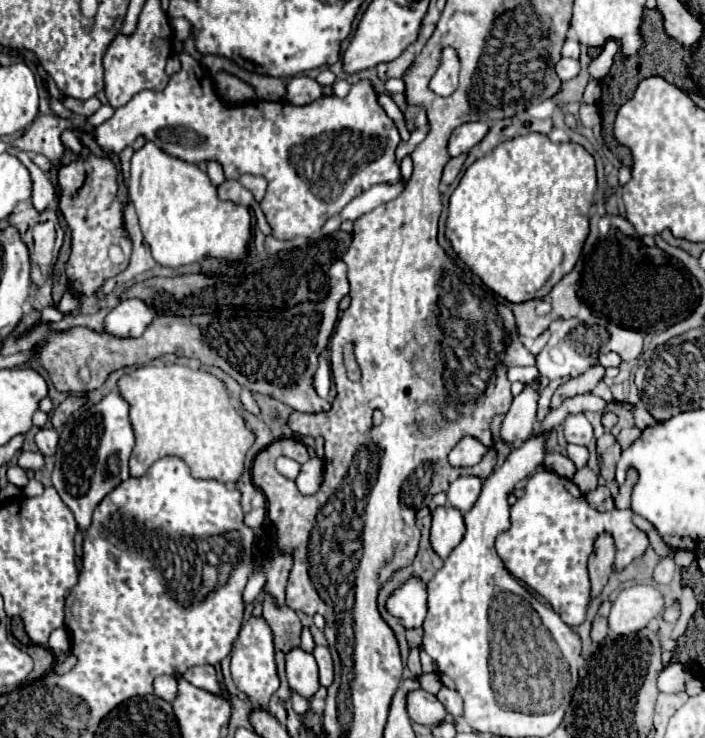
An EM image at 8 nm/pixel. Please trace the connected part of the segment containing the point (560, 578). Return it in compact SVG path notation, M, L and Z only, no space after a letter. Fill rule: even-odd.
M536 470L526 484L524 496L510 506L510 528L496 538L496 552L512 576L548 600L568 626L586 620L590 602L588 556L600 532L610 532L616 542L616 568L626 568L648 548L648 536L632 522L632 510L598 512L588 506L578 486L550 470Z

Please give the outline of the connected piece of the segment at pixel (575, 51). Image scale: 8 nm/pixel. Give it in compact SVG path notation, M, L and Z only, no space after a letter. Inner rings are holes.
M568 36L566 42L564 42L564 46L562 46L562 54L564 54L564 56L570 56L570 58L574 58L574 60L578 60L578 56L580 56L580 42L578 42L576 38Z

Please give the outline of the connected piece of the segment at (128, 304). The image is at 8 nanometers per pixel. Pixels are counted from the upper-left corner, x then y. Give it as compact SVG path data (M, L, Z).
M122 300L110 314L104 318L102 328L106 334L118 338L138 338L146 330L146 326L154 320L156 312L146 306L142 300Z

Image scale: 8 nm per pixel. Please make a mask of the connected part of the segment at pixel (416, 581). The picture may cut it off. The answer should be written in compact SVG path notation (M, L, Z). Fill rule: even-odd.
M410 576L400 588L392 592L386 600L386 610L398 618L404 628L418 628L422 626L428 604L426 604L426 586L418 576Z

